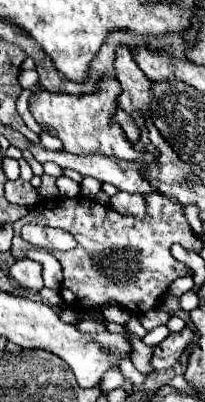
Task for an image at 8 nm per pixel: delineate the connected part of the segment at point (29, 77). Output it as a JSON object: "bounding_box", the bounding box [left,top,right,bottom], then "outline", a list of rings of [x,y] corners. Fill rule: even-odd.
{"bounding_box":[19,70,39,90],"outline":[[[23,70],[21,76],[19,76],[19,84],[27,90],[33,90],[33,86],[39,84],[39,76],[35,70]]]}

